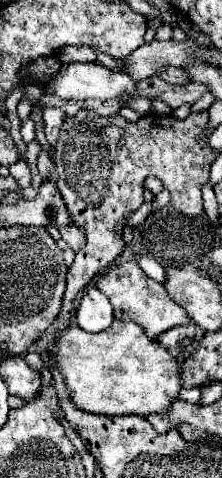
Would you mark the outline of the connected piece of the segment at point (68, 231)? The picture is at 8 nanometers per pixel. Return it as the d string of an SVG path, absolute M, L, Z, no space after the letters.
M67 225L67 227L61 227L59 231L61 231L61 235L63 235L63 241L65 241L75 253L85 245L85 235L83 235L83 231L81 231L79 227Z

